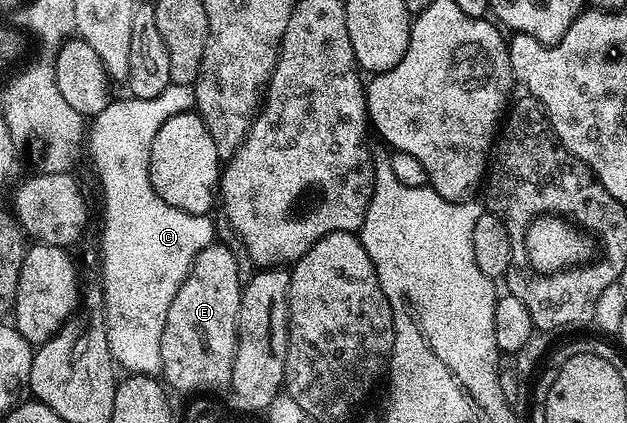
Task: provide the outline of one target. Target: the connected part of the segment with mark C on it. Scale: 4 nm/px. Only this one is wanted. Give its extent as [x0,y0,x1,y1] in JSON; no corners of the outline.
[86,85,217,374]

